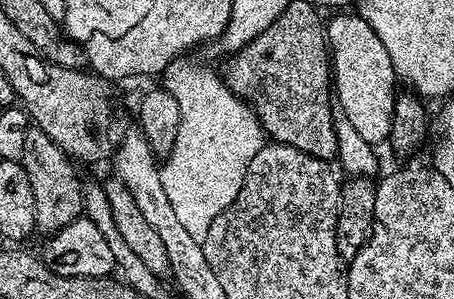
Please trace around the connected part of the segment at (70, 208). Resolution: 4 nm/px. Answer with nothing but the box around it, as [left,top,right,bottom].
[21,126,84,234]

